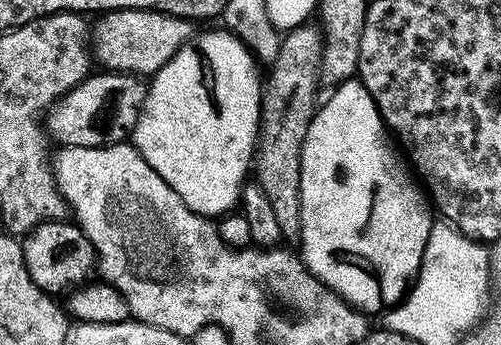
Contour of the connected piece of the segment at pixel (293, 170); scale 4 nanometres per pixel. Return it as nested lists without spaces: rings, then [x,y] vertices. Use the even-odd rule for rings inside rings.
[[[303,24],[294,30],[285,31],[282,43],[276,47],[274,71],[264,82],[262,91],[262,120],[258,127],[256,157],[252,174],[258,186],[264,188],[280,220],[280,232],[288,243],[297,243],[302,236],[300,216],[300,156],[304,136],[314,119],[319,105],[318,86],[322,73],[322,48],[324,35],[317,25]]]

